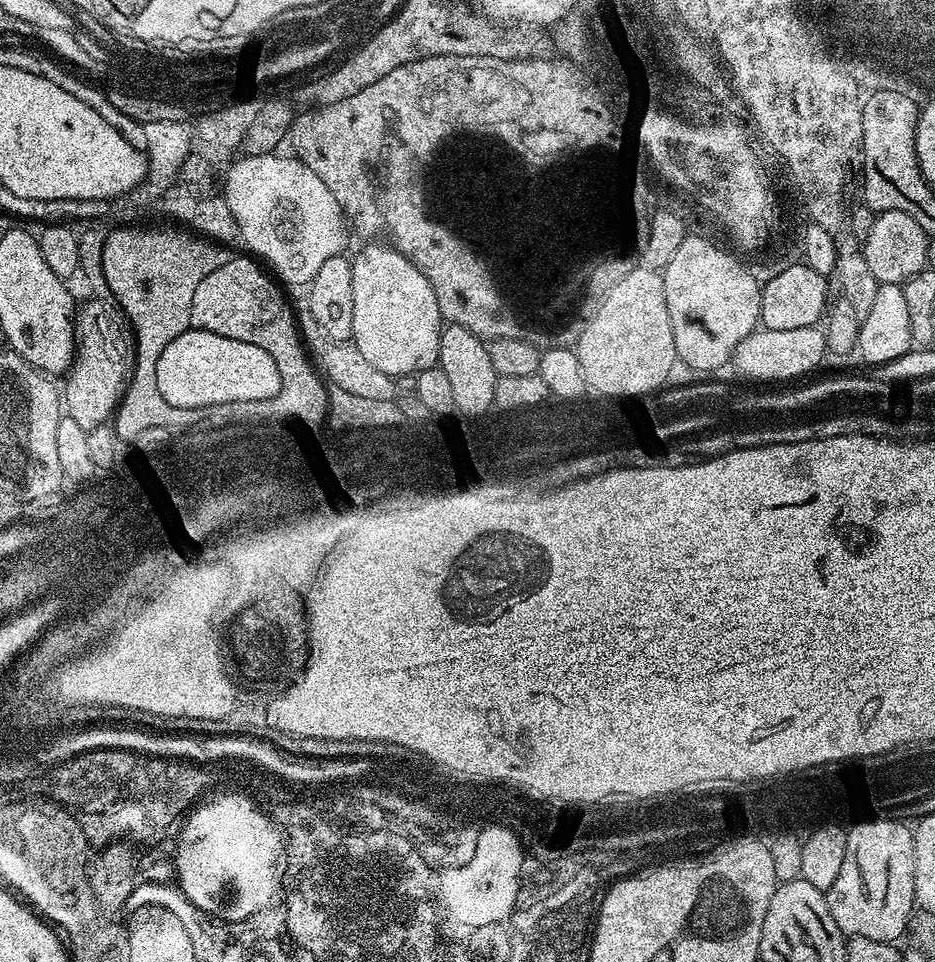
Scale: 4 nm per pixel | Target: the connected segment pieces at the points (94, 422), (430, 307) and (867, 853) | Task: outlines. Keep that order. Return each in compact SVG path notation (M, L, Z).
M88 298L84 308L78 312L78 339L76 355L72 357L72 367L66 373L68 381L62 384L62 404L67 415L72 416L79 427L94 429L107 425L113 419L128 382L132 379L132 371L136 365L136 338L132 335L132 325L127 316L120 311L115 300L97 300Z
M368 242L364 249L352 260L352 277L354 278L354 326L350 337L351 343L358 346L358 350L362 350L366 362L370 362L370 366L378 366L378 370L382 370L382 374L393 378L400 375L410 375L418 373L427 368L433 367L440 358L440 333L442 331L442 317L438 310L438 298L434 298L434 290L430 286L430 282L422 274L419 266L408 260L397 248L393 248L384 242Z
M864 818L847 829L842 874L826 889L830 914L845 937L862 936L887 944L899 941L914 911L913 829L896 820Z

